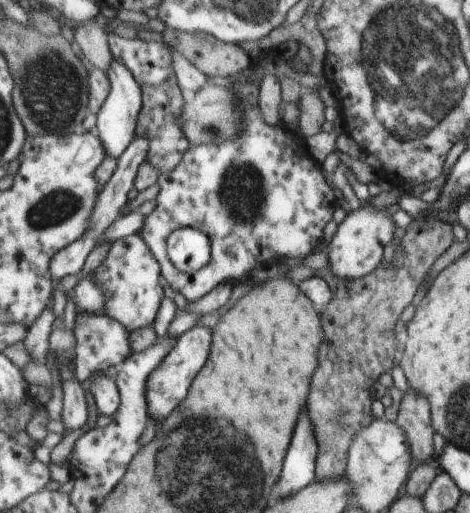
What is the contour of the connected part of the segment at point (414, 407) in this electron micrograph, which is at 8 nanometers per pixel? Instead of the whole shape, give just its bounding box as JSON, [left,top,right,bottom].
[397,389,437,464]

